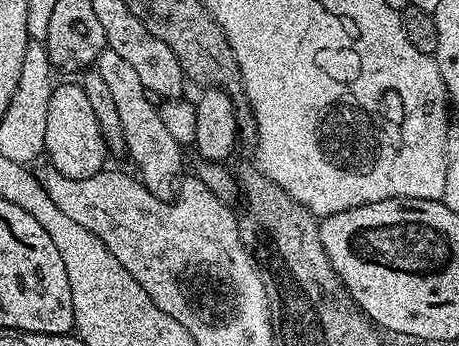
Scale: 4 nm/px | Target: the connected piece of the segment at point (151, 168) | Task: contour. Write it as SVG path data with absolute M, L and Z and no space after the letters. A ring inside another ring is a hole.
M104 49L98 59L97 68L101 79L105 79L105 84L109 86L109 92L113 95L121 119L121 131L125 131L126 156L135 160L135 165L139 168L138 180L142 181L153 195L164 199L174 198L177 186L184 176L184 146L169 135L168 128L161 121L156 102L152 100L146 87L141 83L137 71L133 71L133 67L127 60L121 59L121 55L117 55L117 51Z

